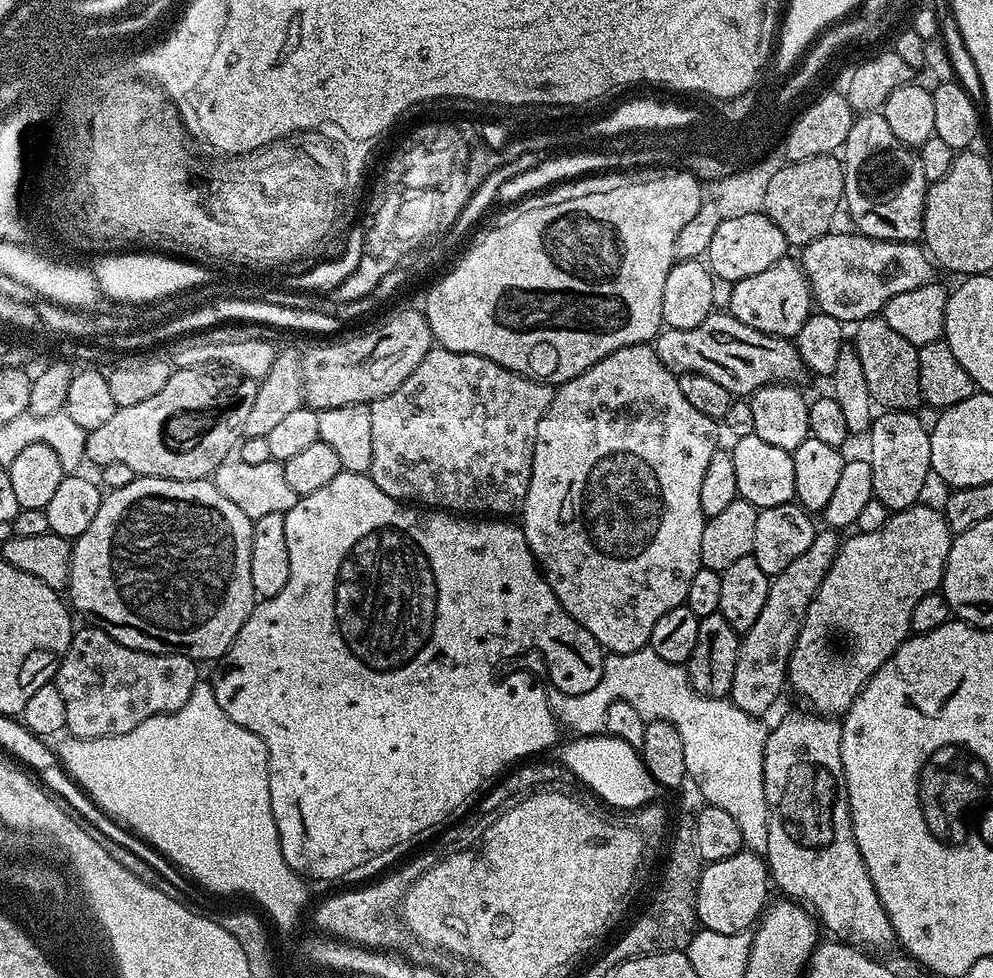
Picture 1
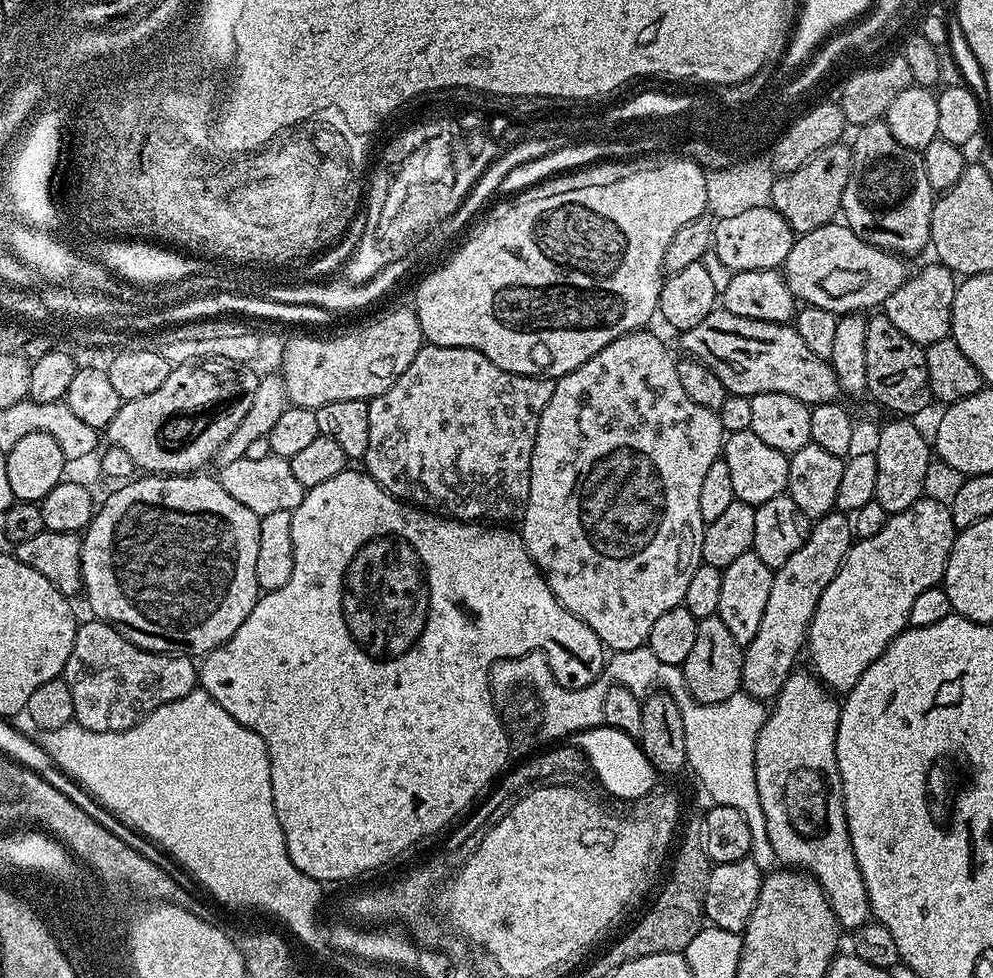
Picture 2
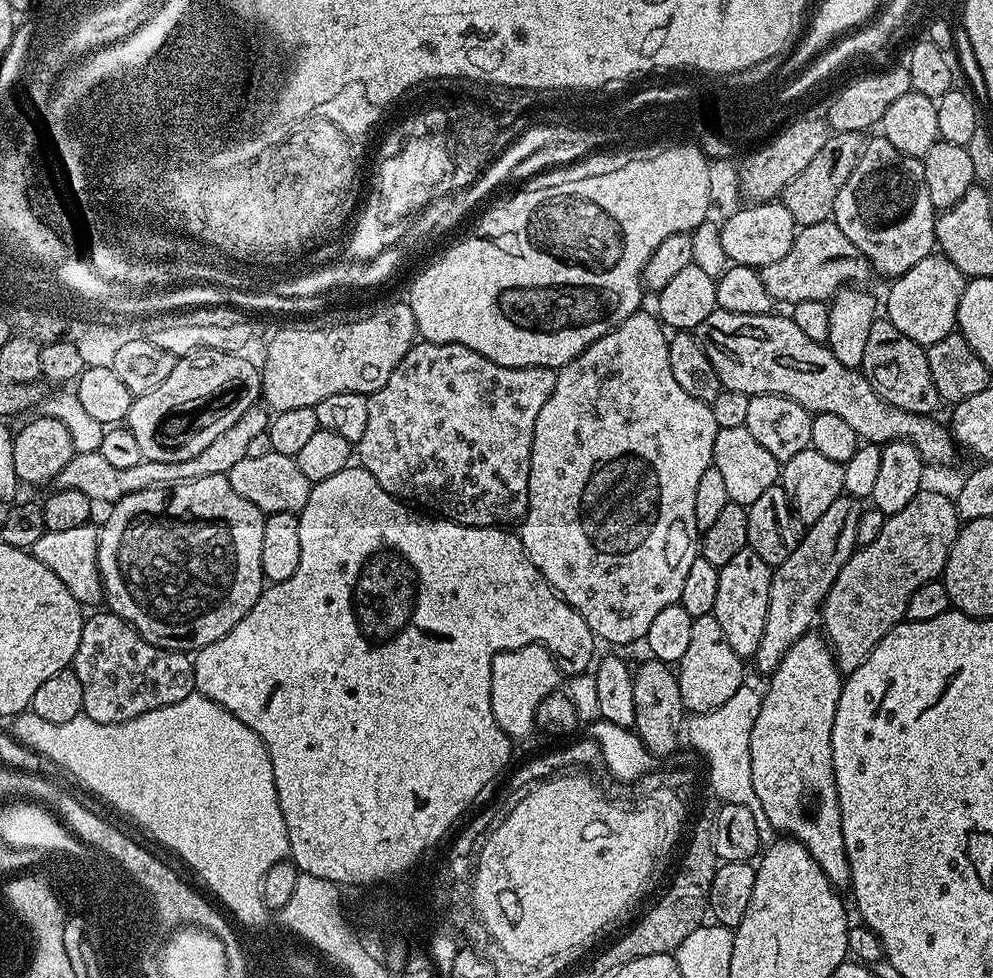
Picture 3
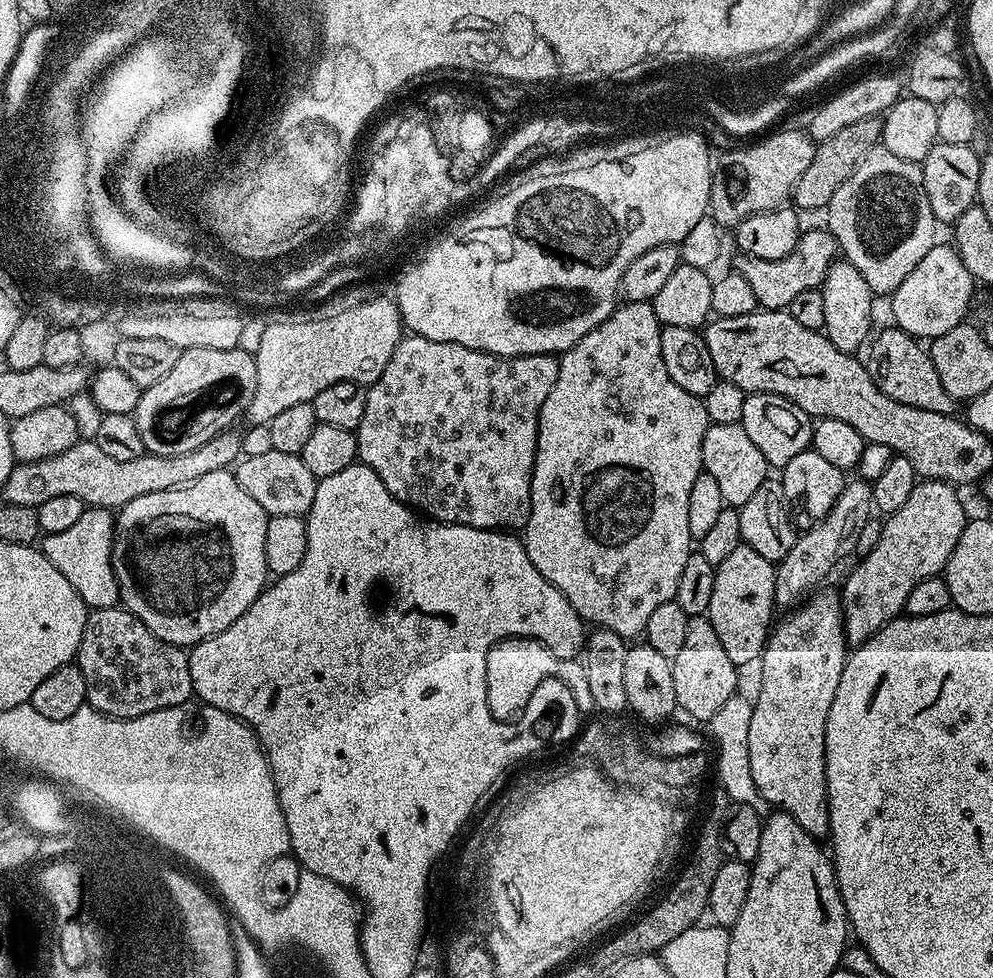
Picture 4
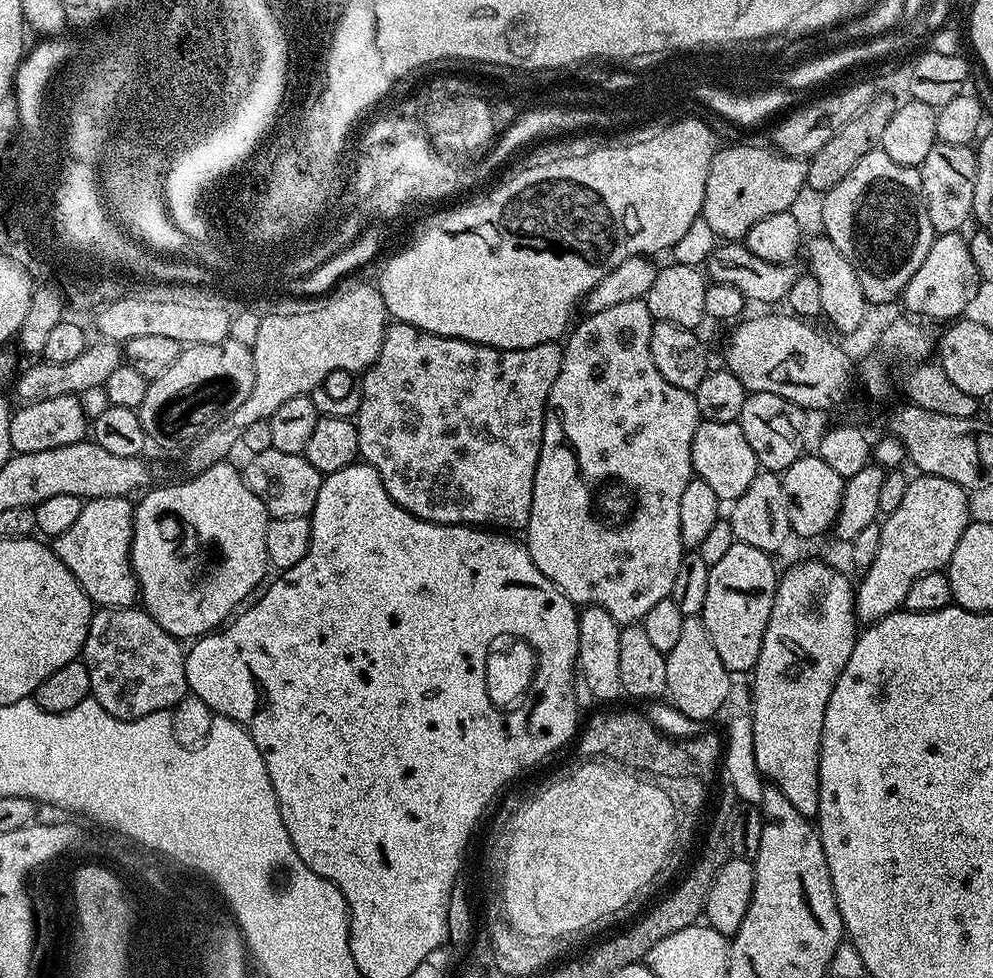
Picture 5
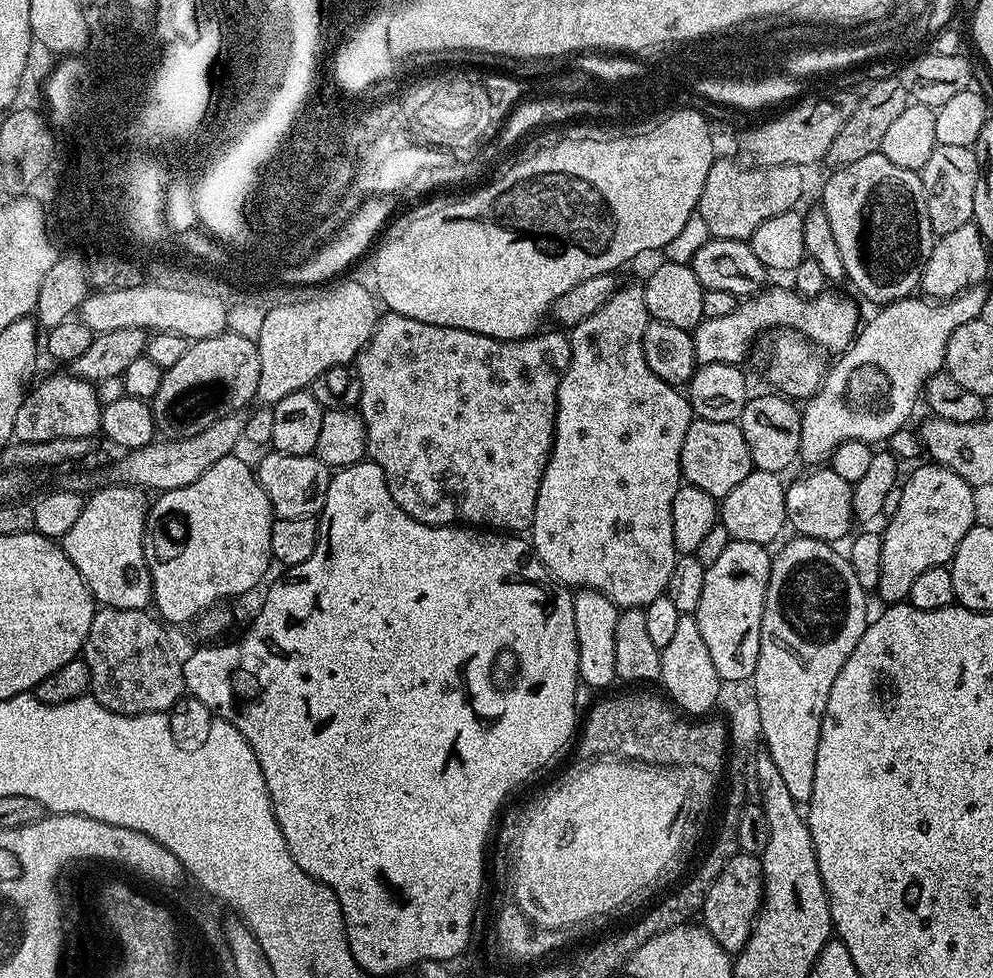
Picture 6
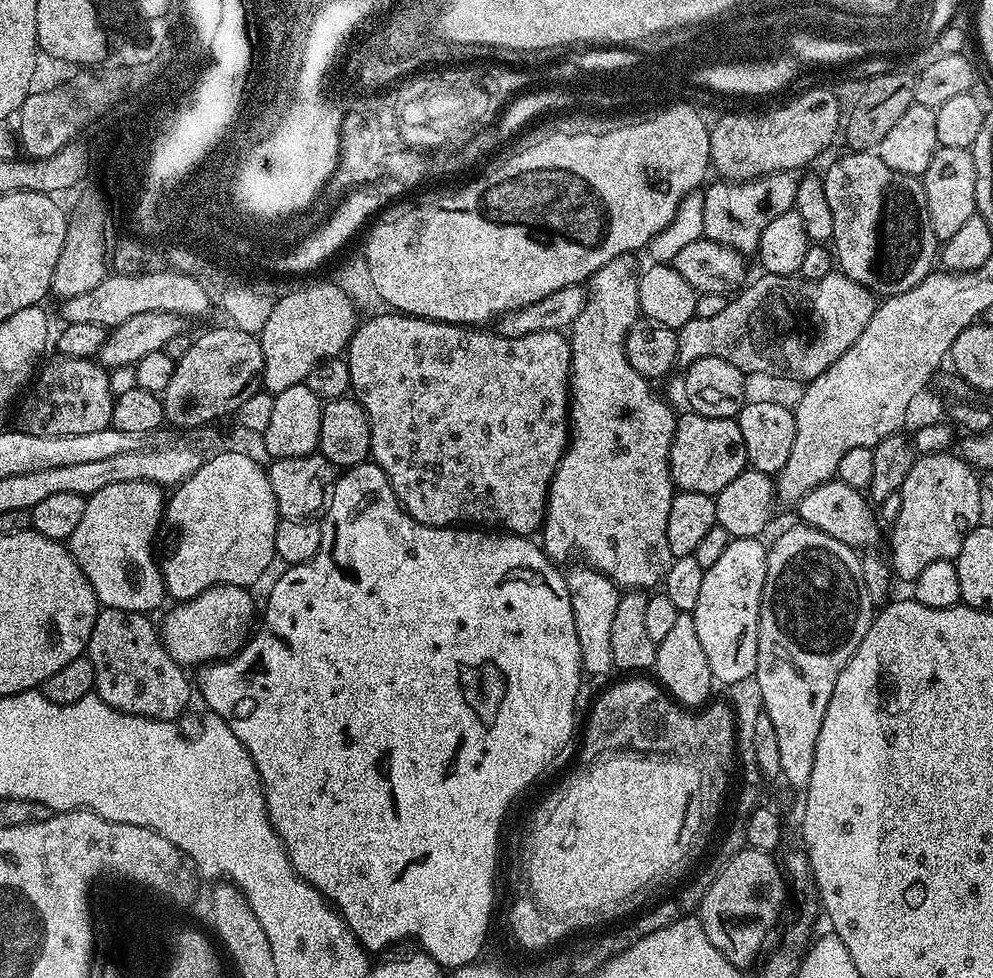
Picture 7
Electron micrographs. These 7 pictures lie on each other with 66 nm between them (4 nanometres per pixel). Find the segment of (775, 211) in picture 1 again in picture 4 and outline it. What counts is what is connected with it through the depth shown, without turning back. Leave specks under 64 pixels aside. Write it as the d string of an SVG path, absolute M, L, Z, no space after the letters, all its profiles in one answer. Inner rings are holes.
M877 117L862 118L862 122L853 122L851 126L845 126L838 130L830 138L819 141L816 146L816 153L810 161L810 167L798 178L795 190L792 191L791 199L797 209L820 208L827 209L830 198L834 198L834 190L854 174L854 170L870 154L870 150L881 143L882 123Z

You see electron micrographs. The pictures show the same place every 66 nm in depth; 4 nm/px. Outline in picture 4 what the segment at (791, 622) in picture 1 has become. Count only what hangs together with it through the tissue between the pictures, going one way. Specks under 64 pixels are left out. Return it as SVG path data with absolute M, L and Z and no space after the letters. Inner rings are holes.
M861 478L849 479L842 494L838 494L830 514L826 514L826 518L818 521L814 527L801 531L790 554L786 554L786 558L776 564L776 608L791 610L817 591L827 581L824 579L835 570L836 563L856 552L858 534L862 534L862 526L866 526L866 522L873 516L871 483Z

